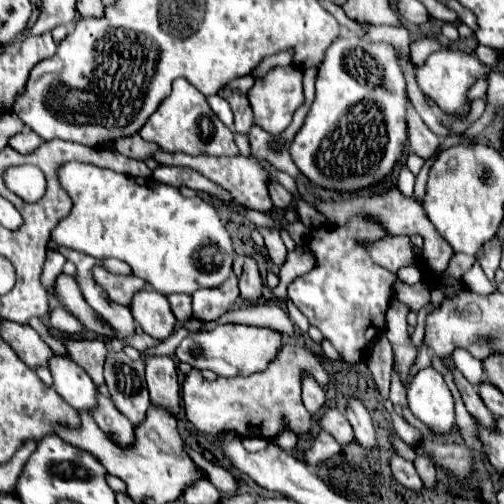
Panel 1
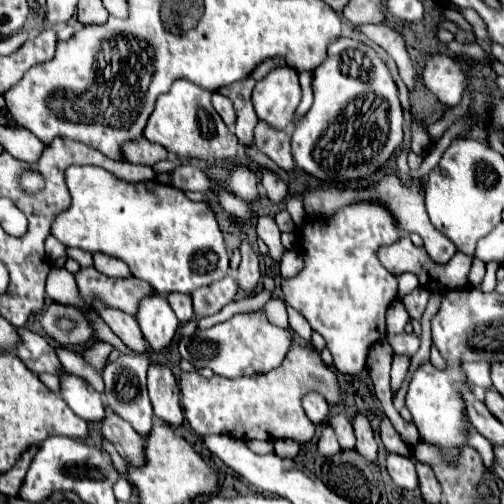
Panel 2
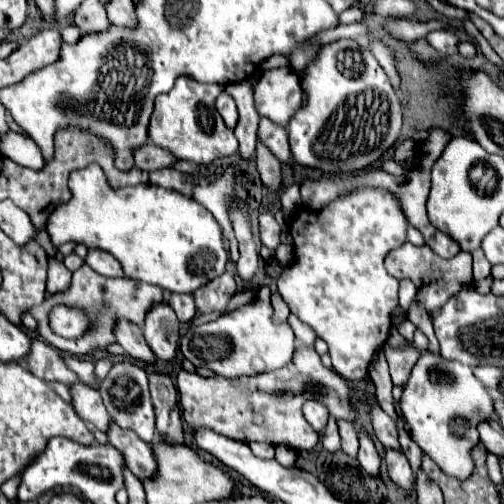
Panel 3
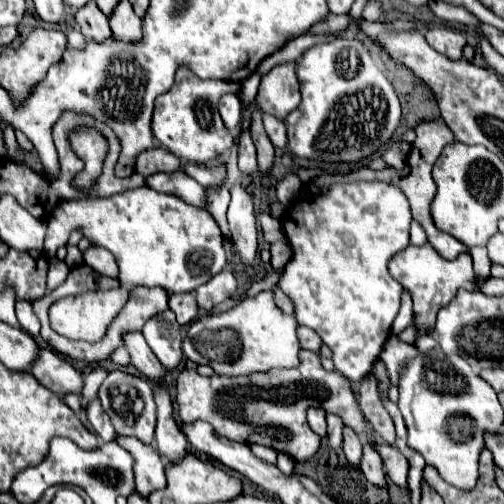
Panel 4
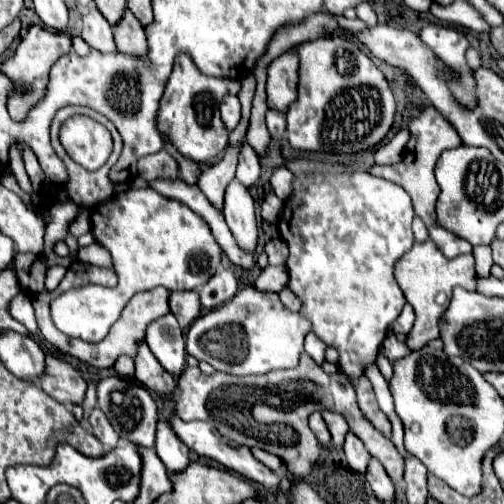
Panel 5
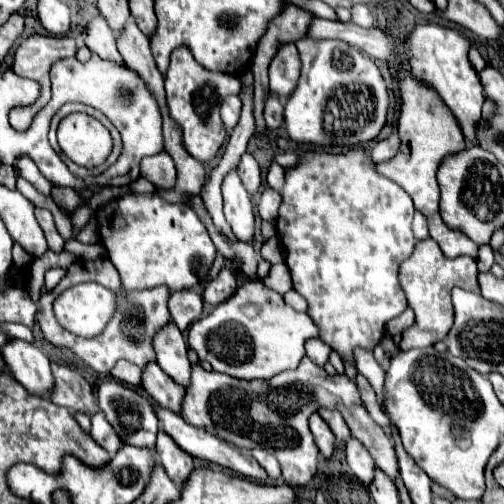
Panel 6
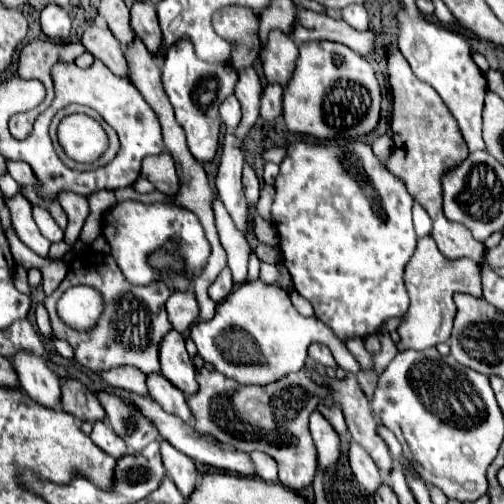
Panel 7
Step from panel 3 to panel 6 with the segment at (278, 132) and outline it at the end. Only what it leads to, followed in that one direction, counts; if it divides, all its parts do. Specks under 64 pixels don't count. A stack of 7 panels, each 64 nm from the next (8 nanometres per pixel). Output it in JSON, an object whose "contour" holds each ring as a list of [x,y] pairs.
{"contour":[[[272,94],[268,96],[266,106],[264,106],[264,118],[266,118],[266,126],[270,130],[278,130],[284,124],[284,104]]]}

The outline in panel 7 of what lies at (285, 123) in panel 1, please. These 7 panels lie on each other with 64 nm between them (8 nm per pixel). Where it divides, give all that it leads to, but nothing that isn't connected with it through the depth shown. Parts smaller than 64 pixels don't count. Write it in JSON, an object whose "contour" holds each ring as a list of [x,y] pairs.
{"contour":[[[272,32],[268,38],[268,48],[264,48],[264,74],[270,84],[288,86],[294,76],[298,60],[298,46],[290,36],[280,36]]]}

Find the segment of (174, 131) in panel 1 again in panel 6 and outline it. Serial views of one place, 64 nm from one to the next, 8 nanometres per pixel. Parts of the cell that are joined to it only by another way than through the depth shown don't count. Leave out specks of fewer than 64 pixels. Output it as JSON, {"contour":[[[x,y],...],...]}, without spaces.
{"contour":[[[176,48],[176,52],[172,52],[170,68],[164,82],[170,118],[182,130],[182,146],[198,162],[212,160],[226,140],[226,128],[220,120],[220,104],[226,96],[240,92],[240,78],[222,72],[208,72],[194,60],[188,48]]]}

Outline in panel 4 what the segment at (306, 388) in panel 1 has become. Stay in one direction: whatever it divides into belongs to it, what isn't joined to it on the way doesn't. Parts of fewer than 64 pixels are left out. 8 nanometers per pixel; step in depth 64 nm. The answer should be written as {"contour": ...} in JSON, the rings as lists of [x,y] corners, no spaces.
{"contour":[[[308,408],[308,424],[318,436],[326,436],[326,412],[322,408]]]}

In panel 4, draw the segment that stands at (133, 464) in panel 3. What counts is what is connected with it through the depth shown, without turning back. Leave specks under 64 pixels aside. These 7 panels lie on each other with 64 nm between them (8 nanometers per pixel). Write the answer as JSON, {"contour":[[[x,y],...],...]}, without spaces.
{"contour":[[[116,436],[116,444],[120,444],[124,450],[128,450],[132,454],[136,490],[142,496],[148,496],[156,488],[164,488],[164,484],[166,484],[164,464],[152,446],[142,444],[134,436]]]}

